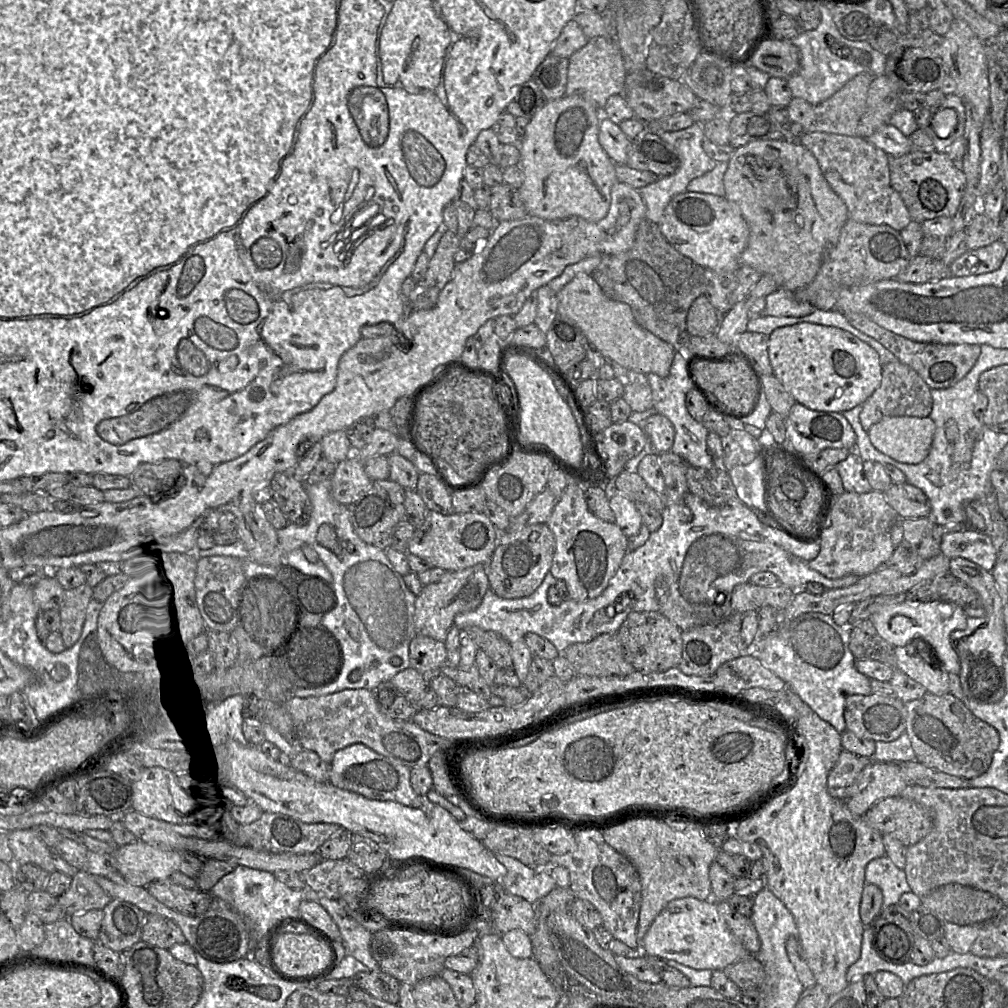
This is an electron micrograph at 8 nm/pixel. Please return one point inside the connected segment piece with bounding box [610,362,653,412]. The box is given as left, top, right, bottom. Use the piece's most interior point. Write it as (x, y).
(637, 392)

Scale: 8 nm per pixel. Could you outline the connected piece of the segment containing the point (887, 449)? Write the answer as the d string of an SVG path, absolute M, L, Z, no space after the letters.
M885 417L867 431L871 444L884 455L906 464L918 464L927 456L936 430L928 417Z

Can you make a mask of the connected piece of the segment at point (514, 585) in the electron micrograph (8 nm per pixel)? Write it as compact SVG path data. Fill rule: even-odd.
M546 523L507 529L500 532L497 545L487 563L490 589L504 599L523 598L531 595L549 572L555 552L555 537Z

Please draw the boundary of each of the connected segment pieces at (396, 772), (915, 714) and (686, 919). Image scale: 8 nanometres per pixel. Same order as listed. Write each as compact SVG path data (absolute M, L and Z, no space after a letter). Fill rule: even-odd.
M352 744L338 750L329 764L328 782L369 799L395 801L409 807L421 807L425 796L417 794L410 783L411 768L382 756L363 744Z
M928 691L920 698L905 703L905 732L916 755L916 761L950 775L966 779L985 773L1000 743L997 730L977 718L952 693L938 696Z
M684 897L670 901L646 932L641 950L645 955L677 961L697 970L723 971L749 954L721 919L716 901Z

